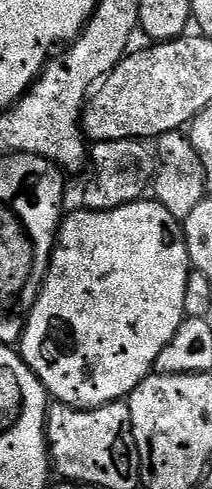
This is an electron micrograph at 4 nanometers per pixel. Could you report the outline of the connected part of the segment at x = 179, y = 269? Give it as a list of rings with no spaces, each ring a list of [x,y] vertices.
[[[144,197],[133,203],[123,204],[111,210],[75,211],[66,216],[59,225],[59,234],[55,240],[55,252],[51,254],[51,268],[47,271],[47,280],[37,301],[26,312],[23,337],[17,347],[24,361],[33,369],[35,376],[42,381],[43,388],[52,400],[66,403],[69,407],[100,407],[106,403],[118,403],[126,400],[137,385],[143,382],[155,369],[161,349],[173,341],[173,333],[182,325],[185,318],[185,285],[193,270],[187,242],[183,236],[183,225],[161,202]]]

